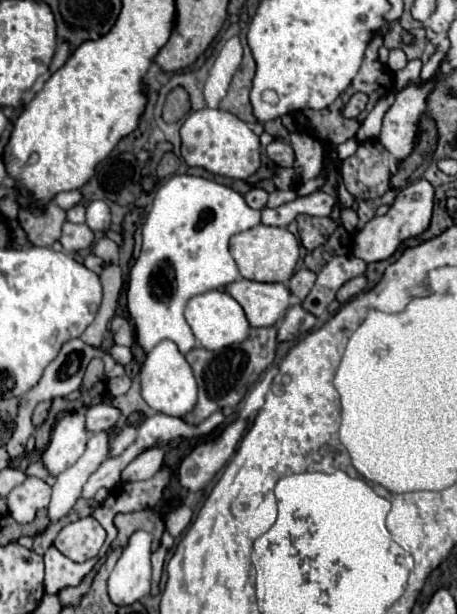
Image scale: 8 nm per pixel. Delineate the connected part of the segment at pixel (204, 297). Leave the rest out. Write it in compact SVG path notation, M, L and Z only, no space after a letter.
M211 290L205 294L193 296L185 308L185 318L193 330L199 346L203 346L207 350L219 350L219 348L243 342L249 336L249 328L251 328L239 302L223 290Z

